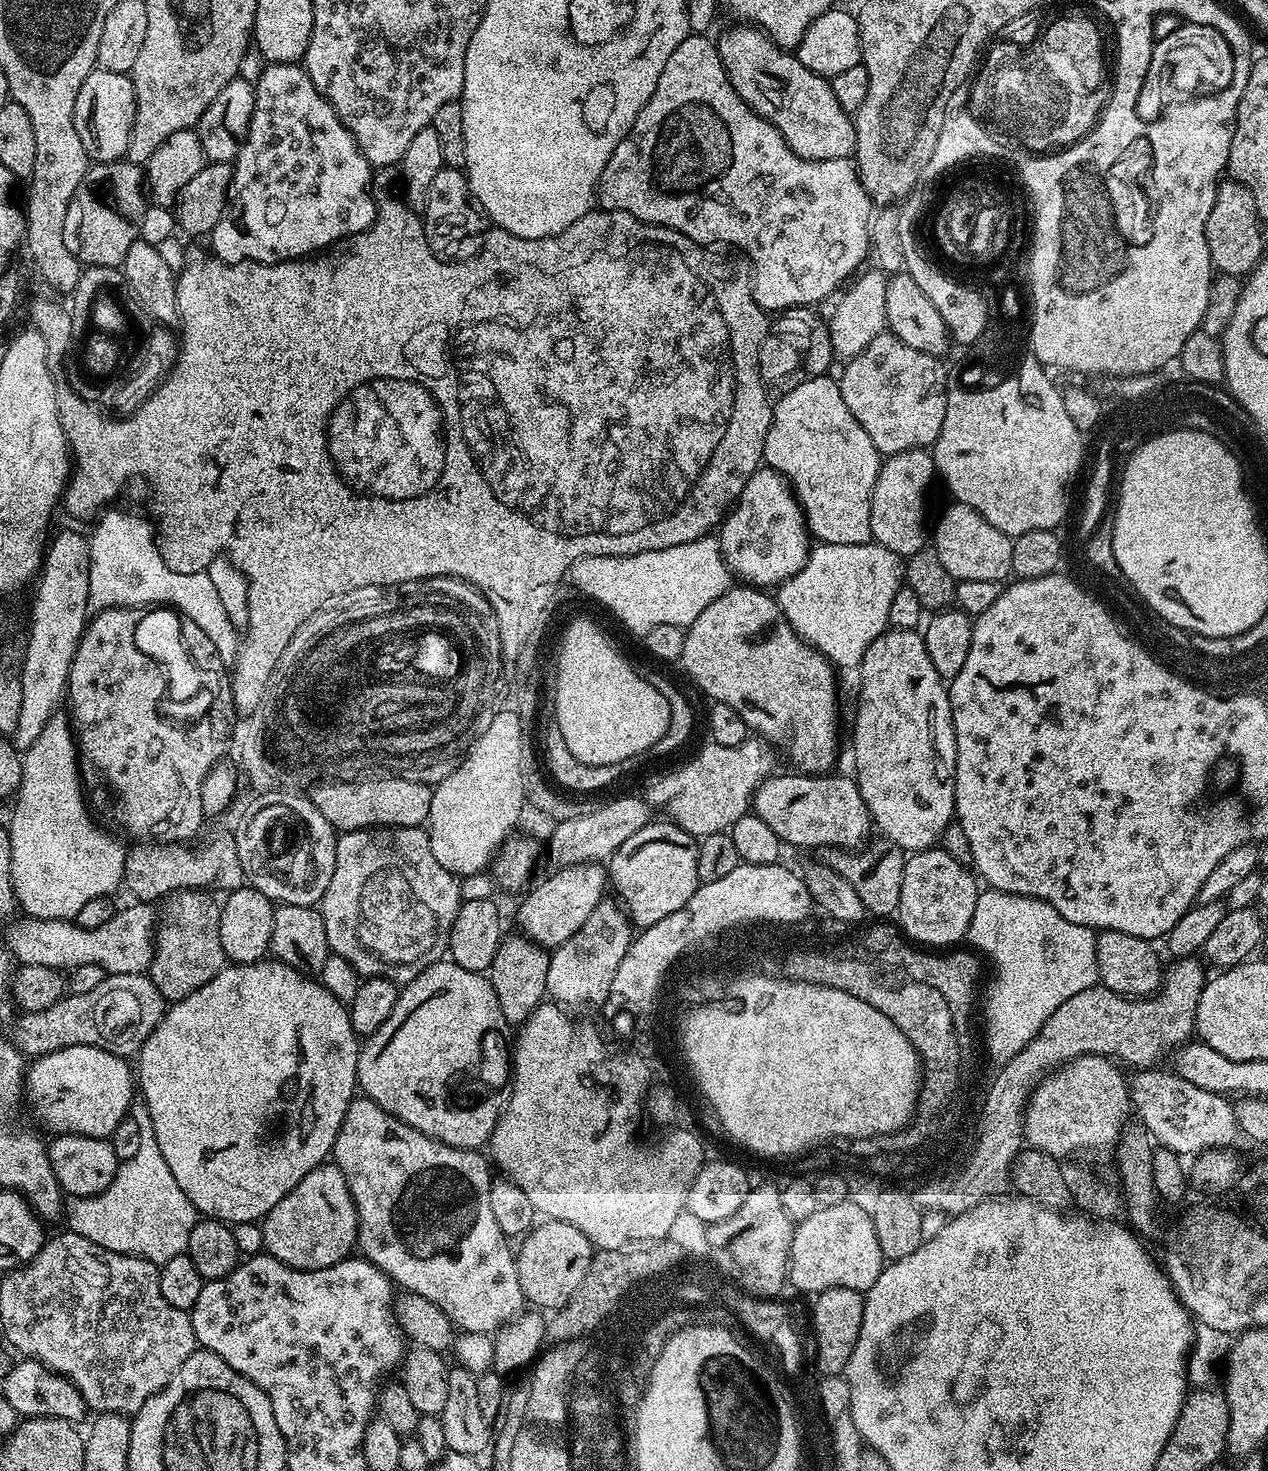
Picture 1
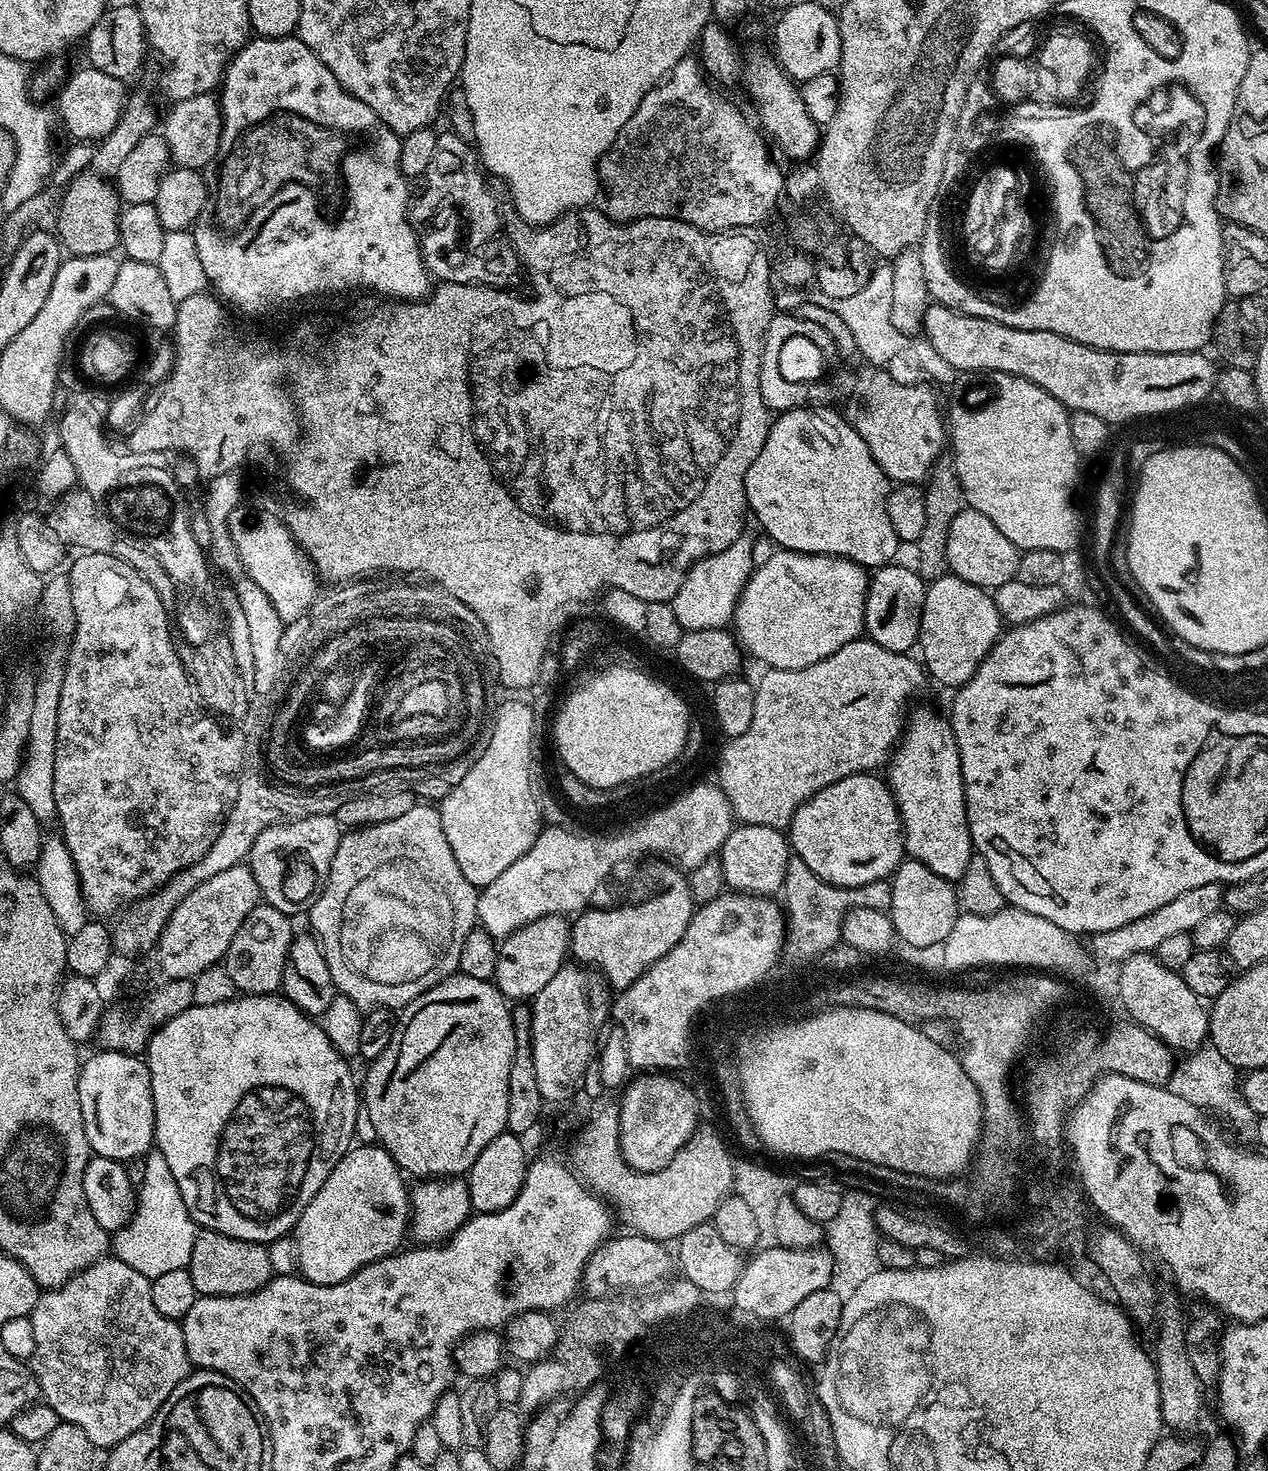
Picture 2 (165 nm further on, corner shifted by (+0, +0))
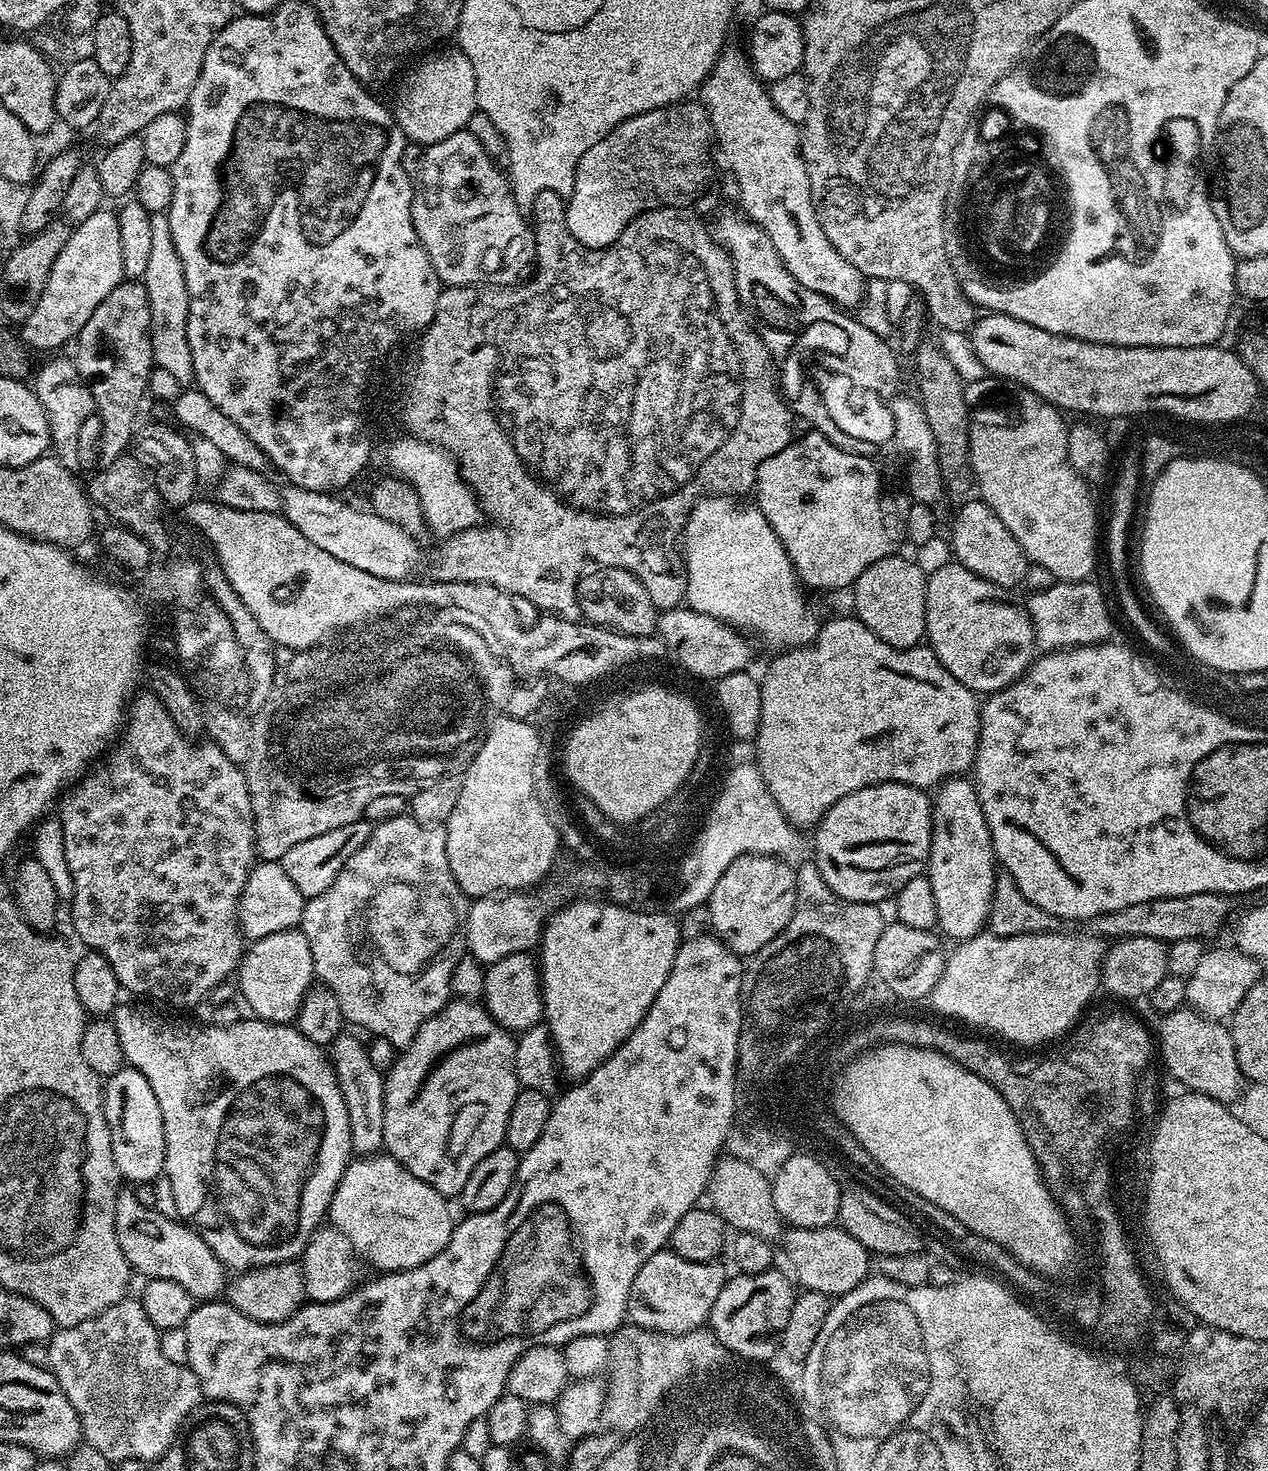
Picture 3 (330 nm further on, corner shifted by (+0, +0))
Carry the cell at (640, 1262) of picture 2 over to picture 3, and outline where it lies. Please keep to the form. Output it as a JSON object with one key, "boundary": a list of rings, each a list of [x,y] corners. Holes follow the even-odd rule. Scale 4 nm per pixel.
{"boundary":[[[671,1250],[650,1254],[638,1270],[638,1278],[634,1278],[627,1319],[638,1327],[670,1335],[682,1335],[705,1327],[725,1279],[726,1273],[720,1262],[690,1262]]]}

